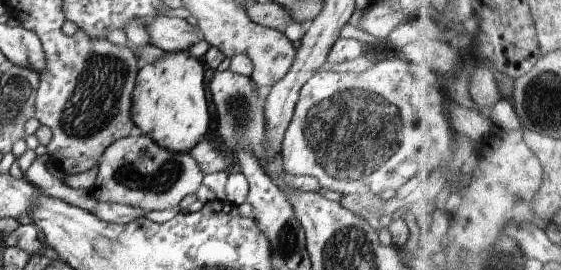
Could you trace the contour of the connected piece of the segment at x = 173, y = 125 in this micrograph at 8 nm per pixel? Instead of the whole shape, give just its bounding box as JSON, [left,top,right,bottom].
[131,51,211,153]

